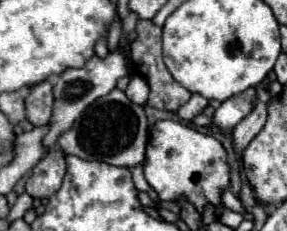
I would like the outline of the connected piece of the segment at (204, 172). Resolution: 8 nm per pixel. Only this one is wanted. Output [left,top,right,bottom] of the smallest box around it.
[146,121,230,211]

